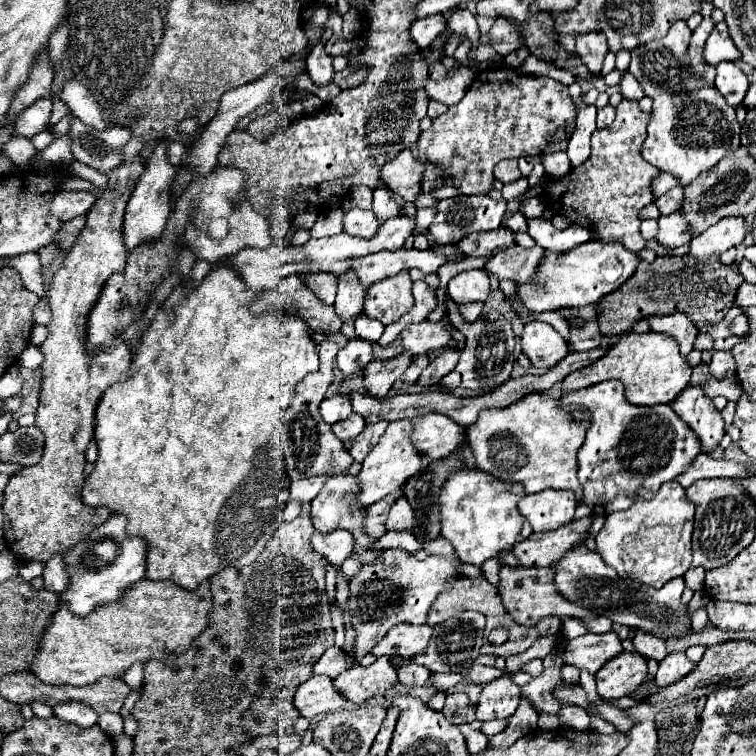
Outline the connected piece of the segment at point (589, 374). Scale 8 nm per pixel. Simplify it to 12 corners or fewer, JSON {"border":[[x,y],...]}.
{"border":[[626,333],[562,393],[618,379],[632,405],[672,403],[692,369],[674,337]]}

